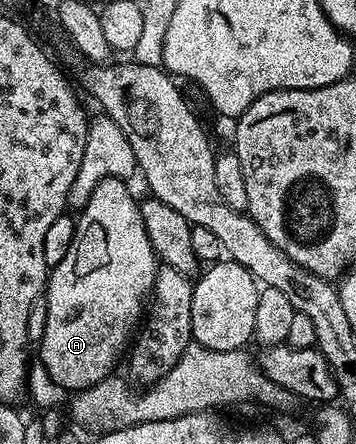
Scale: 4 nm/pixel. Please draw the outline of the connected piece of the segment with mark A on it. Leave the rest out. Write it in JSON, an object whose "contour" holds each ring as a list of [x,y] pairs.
{"contour":[[[106,178],[90,194],[90,202],[79,209],[80,221],[76,233],[60,261],[55,261],[46,285],[44,304],[44,333],[40,336],[39,363],[46,366],[50,378],[67,390],[94,386],[113,375],[116,363],[125,355],[138,325],[146,312],[146,301],[156,287],[158,261],[150,246],[146,226],[142,222],[137,197],[132,197],[129,185],[123,180]]]}

